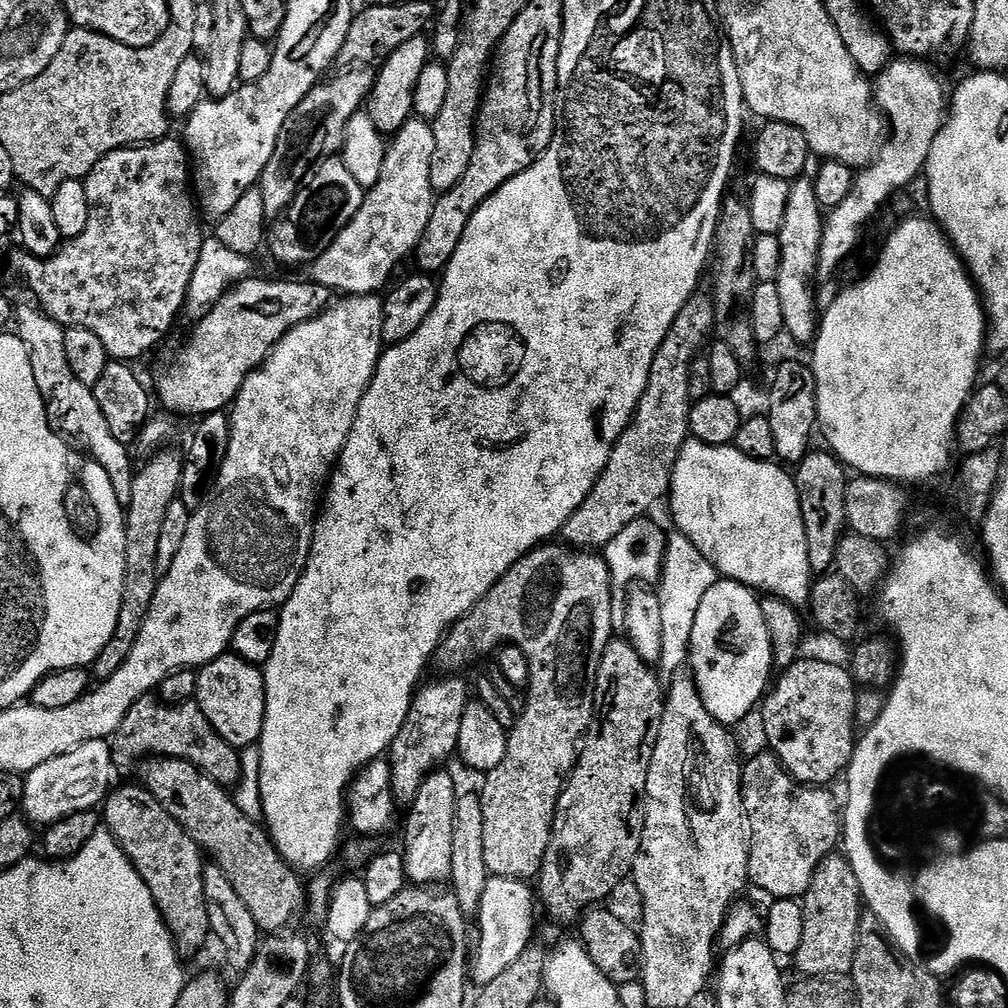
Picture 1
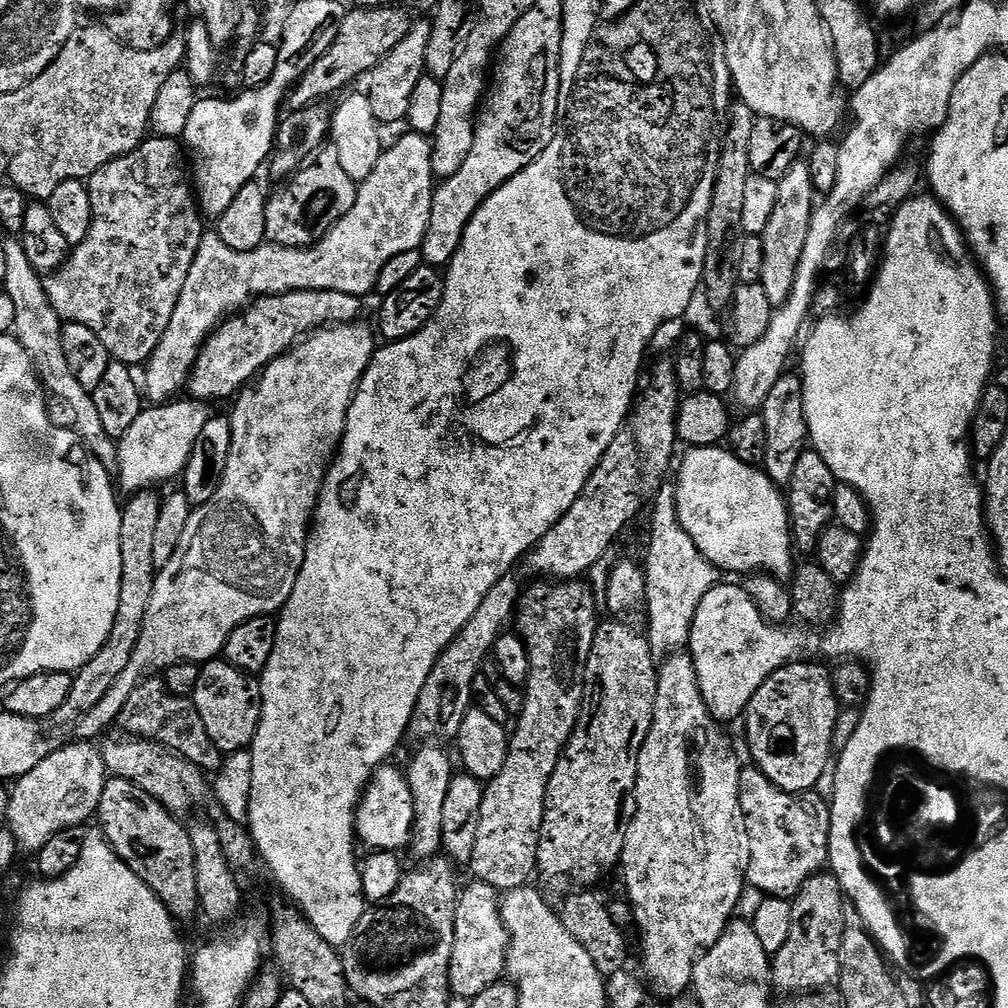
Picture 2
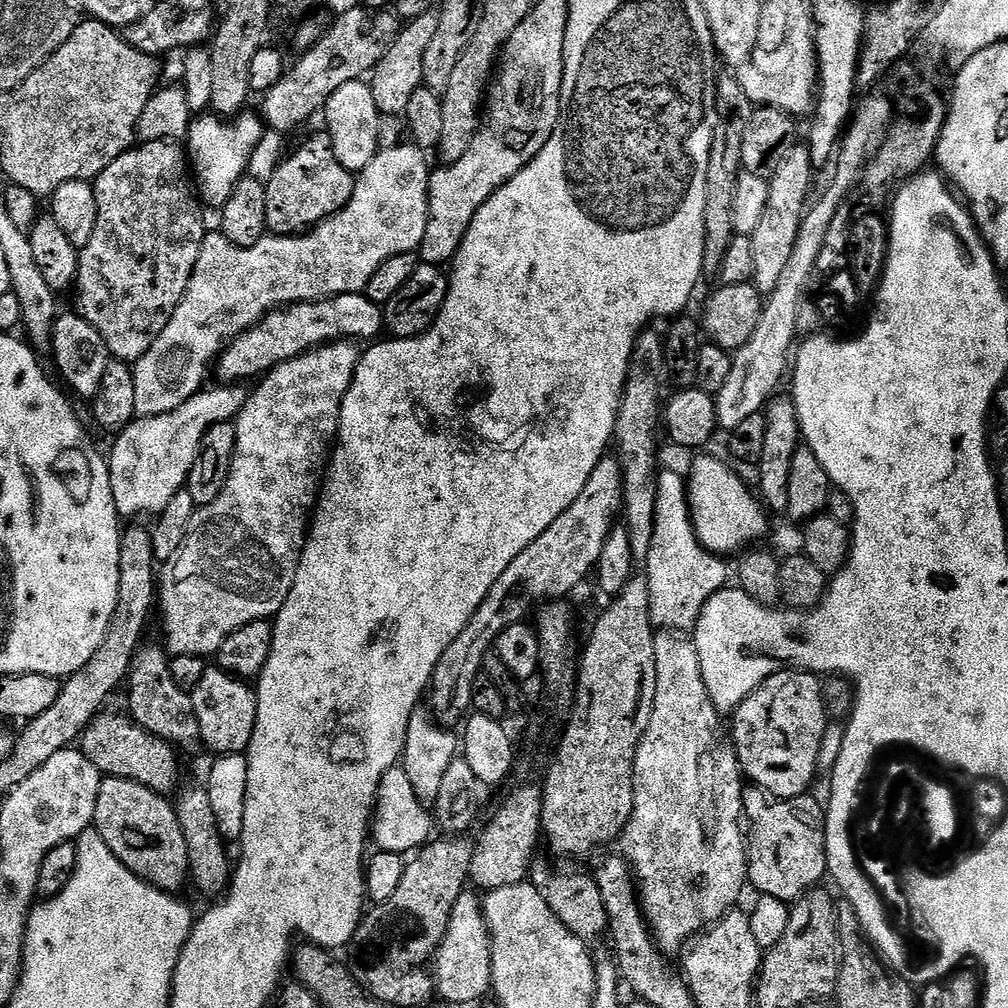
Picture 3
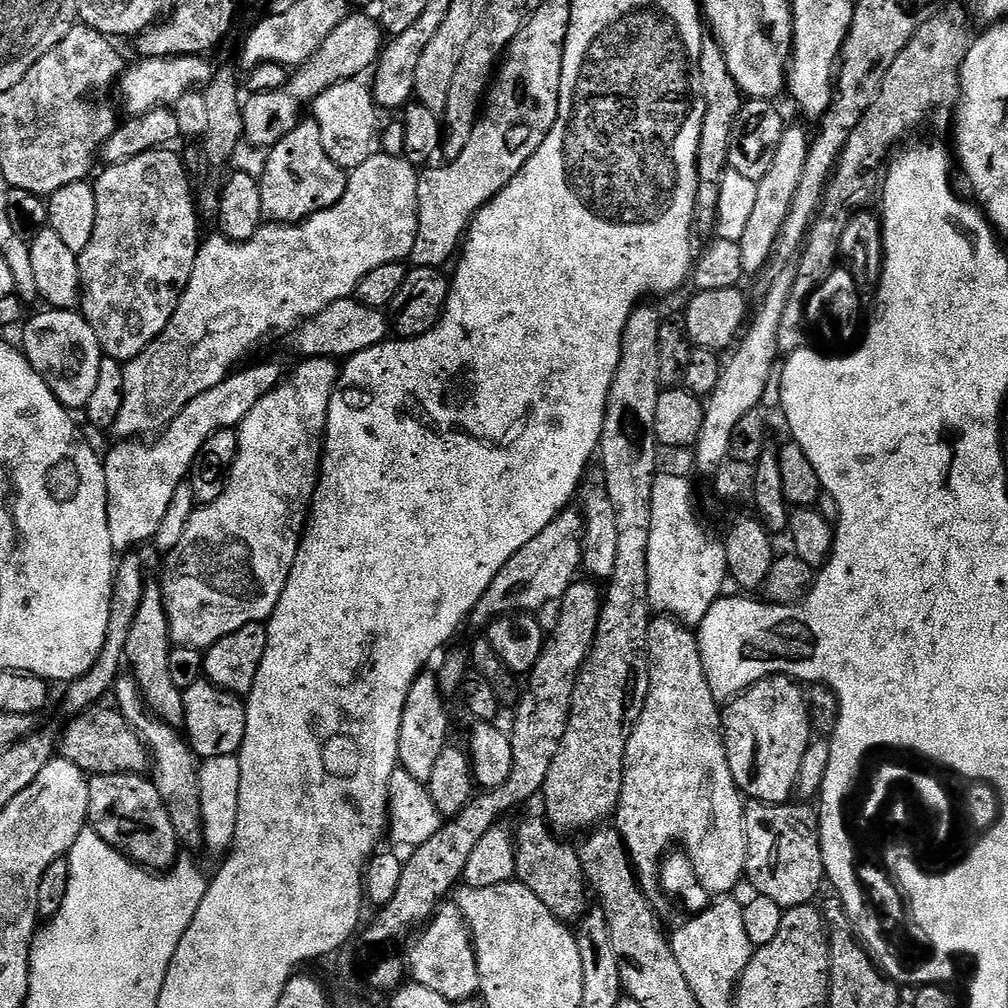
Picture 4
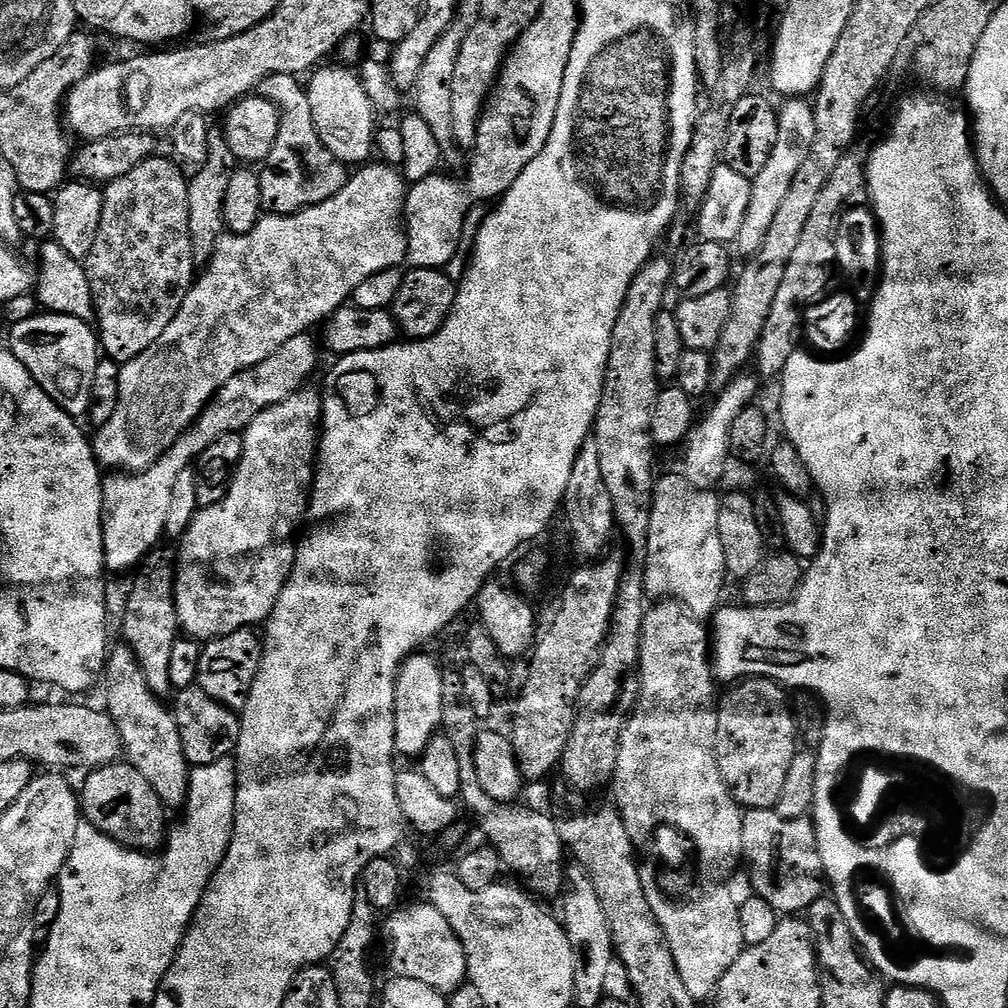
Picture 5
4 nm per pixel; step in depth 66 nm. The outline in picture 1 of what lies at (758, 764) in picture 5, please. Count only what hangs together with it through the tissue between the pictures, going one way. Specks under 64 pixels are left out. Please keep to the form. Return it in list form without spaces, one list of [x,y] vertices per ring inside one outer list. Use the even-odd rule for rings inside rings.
[[[797,658],[790,667],[783,669],[765,695],[762,701],[764,736],[768,739],[767,747],[772,755],[779,760],[780,767],[792,779],[809,786],[828,786],[839,772],[841,775],[847,769],[858,743],[858,729],[855,726],[858,685],[845,665],[843,668],[842,665],[831,664],[828,660],[804,659]]]

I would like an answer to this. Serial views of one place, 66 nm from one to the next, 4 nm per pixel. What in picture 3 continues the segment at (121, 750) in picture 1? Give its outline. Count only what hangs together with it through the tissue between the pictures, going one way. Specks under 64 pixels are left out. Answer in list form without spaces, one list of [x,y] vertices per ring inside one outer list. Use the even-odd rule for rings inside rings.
[[[145,643],[132,659],[132,670],[126,681],[126,689],[128,688],[126,712],[135,724],[162,738],[174,749],[181,753],[192,752],[196,747],[199,749],[202,744],[198,718],[194,714],[192,693],[180,688],[178,682],[174,682],[168,665],[170,657],[159,643],[156,644]]]

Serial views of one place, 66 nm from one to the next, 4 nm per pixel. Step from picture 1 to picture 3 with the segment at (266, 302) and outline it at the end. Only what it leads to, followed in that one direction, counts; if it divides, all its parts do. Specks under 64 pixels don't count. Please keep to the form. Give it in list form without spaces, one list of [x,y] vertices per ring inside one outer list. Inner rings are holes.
[[[351,292],[325,300],[289,304],[286,308],[277,308],[275,312],[268,313],[254,327],[247,328],[241,336],[232,339],[220,353],[218,368],[220,364],[221,381],[224,384],[238,384],[248,382],[251,376],[263,377],[282,362],[290,362],[290,358],[298,358],[303,352],[320,348],[323,344],[335,344],[337,340],[375,341],[385,331],[384,309],[366,297],[364,292]]]

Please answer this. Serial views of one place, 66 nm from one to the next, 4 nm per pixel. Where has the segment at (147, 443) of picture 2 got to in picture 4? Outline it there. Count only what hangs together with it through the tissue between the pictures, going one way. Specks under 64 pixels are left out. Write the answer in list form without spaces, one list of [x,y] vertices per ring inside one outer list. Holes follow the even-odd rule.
[[[276,364],[243,368],[233,371],[218,386],[206,390],[206,394],[198,394],[198,398],[185,406],[182,414],[178,414],[178,418],[151,441],[152,445],[148,442],[120,442],[103,457],[102,474],[108,491],[108,531],[117,553],[127,553],[140,546],[136,544],[148,544],[153,539],[175,490],[189,479],[194,458],[198,450],[202,450],[206,438],[219,428],[239,426],[246,414],[250,414],[266,394],[274,391],[282,379]]]

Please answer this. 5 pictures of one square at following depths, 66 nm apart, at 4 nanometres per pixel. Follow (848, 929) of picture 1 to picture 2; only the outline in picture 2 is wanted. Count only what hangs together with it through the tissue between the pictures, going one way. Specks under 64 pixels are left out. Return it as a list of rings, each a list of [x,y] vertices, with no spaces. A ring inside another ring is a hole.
[[[831,871],[817,872],[800,887],[792,900],[790,938],[786,938],[786,946],[782,946],[770,960],[772,982],[779,991],[781,988],[788,992],[784,994],[807,994],[831,989],[839,981],[845,911],[844,889]]]

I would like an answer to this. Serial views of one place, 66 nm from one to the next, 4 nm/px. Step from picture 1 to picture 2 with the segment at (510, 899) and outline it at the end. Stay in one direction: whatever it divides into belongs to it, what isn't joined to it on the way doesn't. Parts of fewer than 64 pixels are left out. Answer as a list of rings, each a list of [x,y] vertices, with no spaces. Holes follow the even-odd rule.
[[[478,879],[471,881],[468,889],[459,893],[456,901],[456,934],[454,936],[454,954],[450,962],[450,986],[453,997],[471,998],[482,994],[491,984],[497,983],[505,975],[508,954],[508,931],[504,929],[504,919],[500,917],[500,901],[496,888]]]

